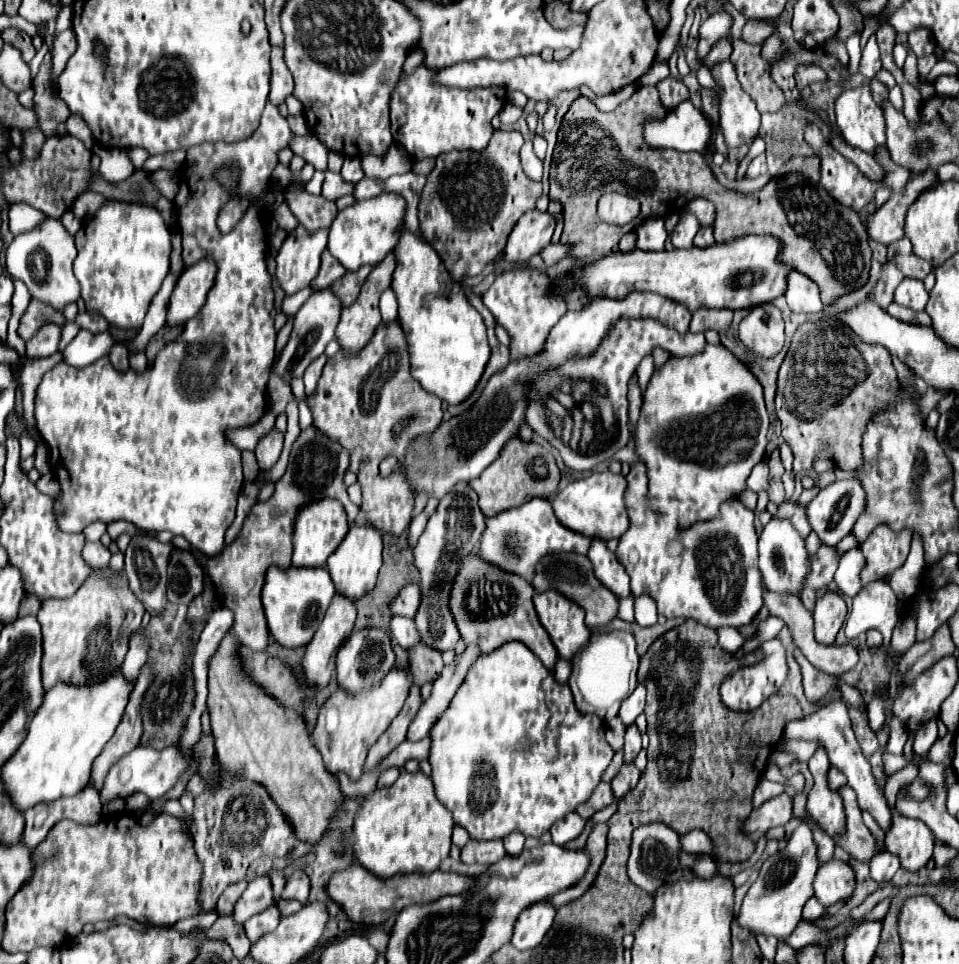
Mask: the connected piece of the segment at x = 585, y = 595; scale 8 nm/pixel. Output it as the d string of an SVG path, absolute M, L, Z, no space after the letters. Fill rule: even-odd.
M546 554L544 558L538 560L536 564L536 572L532 578L532 588L536 592L546 592L546 590L556 590L562 596L566 596L568 600L576 602L580 608L584 608L586 612L586 626L588 628L598 628L598 626L606 626L610 620L614 620L616 612L618 612L618 598L610 592L604 590L604 586L600 586L600 582L596 582L596 576L592 574L592 564L586 556L580 554Z

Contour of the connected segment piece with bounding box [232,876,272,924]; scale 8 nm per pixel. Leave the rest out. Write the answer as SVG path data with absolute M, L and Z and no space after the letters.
M258 876L252 882L248 882L248 888L234 904L232 918L236 924L244 924L252 914L266 910L268 904L272 904L272 886L268 886L268 878Z

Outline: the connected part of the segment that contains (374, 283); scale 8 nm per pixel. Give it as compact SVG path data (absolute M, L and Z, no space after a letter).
M390 252L390 254L370 272L370 276L366 278L366 282L364 282L364 286L362 286L362 292L360 292L358 300L356 300L352 306L348 306L348 308L342 310L342 318L340 318L340 324L338 324L338 330L336 330L336 340L338 340L340 348L344 350L344 354L348 354L348 356L358 354L358 352L366 346L366 342L370 342L370 338L374 336L376 326L382 322L382 320L380 320L380 310L378 310L378 298L380 298L380 294L382 294L382 292L390 286L390 282L392 282L394 264L396 264L396 262L394 262L394 254Z

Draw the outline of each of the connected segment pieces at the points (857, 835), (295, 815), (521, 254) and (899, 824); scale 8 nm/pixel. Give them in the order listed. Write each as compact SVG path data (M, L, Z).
M844 786L844 788L840 788L840 796L844 798L844 810L846 810L846 822L848 822L848 840L844 838L844 842L840 842L840 846L856 860L870 862L872 856L876 856L880 852L880 848L878 848L872 832L862 822L862 810L858 808L856 792L850 786Z
M228 634L210 660L208 672L208 712L212 714L210 722L218 758L228 770L244 770L244 778L266 786L292 822L296 836L304 842L316 842L342 800L338 782L326 772L302 716L294 710L280 708L274 698L244 674L236 648L238 640Z
M532 210L520 218L516 230L512 230L508 238L508 246L504 248L504 258L508 262L528 262L530 256L538 254L542 248L550 244L550 238L556 228L556 218L548 212Z
M894 814L892 830L886 834L886 850L900 858L904 870L918 872L932 858L934 834L924 822Z

